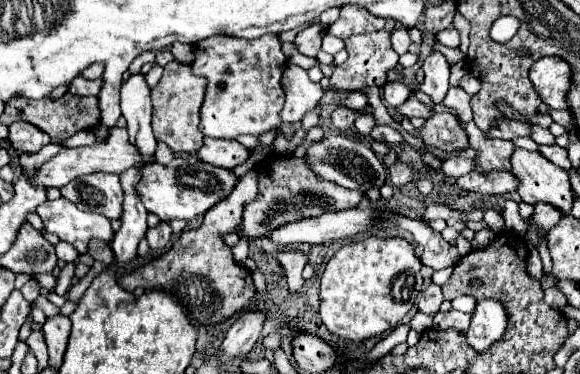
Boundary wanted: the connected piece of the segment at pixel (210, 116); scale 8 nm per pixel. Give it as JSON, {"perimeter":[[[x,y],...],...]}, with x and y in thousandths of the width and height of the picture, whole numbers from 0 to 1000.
{"perimeter":[[[366,96],[338,118],[338,160],[331,193],[359,209],[359,241],[345,299],[345,348],[362,369],[410,369],[417,358],[448,364],[483,342],[483,294],[490,289],[490,246],[483,235],[483,203],[493,171],[486,112],[479,96],[448,96],[441,107],[407,107],[403,96]]]}

